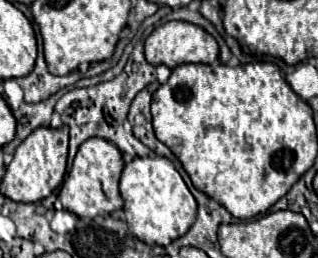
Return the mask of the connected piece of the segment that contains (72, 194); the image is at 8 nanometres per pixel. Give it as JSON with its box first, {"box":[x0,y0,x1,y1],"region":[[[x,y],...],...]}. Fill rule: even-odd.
{"box":[59,137,125,219],"region":[[[101,137],[87,139],[79,147],[75,161],[73,161],[73,169],[69,171],[67,179],[61,185],[59,201],[61,201],[63,209],[67,209],[73,215],[83,217],[83,219],[93,219],[97,215],[109,215],[109,213],[121,209],[123,199],[119,193],[119,177],[121,177],[123,165],[125,163],[123,163],[121,151],[113,143],[109,143]]]}

